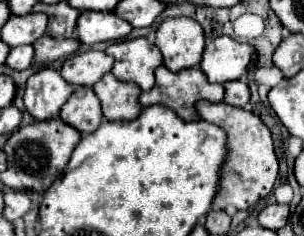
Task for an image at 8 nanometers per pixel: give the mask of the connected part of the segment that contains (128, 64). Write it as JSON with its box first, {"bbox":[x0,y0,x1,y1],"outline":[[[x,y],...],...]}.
{"bbox":[105,39,163,91],"outline":[[[127,39],[121,43],[113,43],[105,51],[115,57],[115,65],[111,73],[119,81],[133,81],[141,87],[141,91],[151,91],[155,85],[153,71],[163,63],[161,51],[149,43],[147,39]]]}

